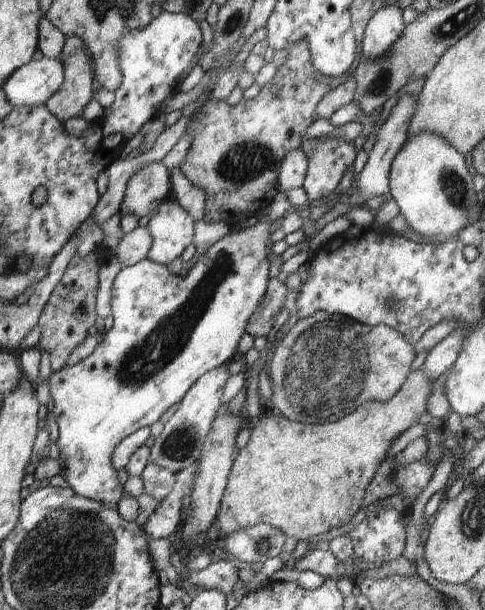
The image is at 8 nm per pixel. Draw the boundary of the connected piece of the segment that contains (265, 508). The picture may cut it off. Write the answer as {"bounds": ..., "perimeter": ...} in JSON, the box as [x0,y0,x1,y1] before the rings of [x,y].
{"bounds":[216,368,434,541],"perimeter":[[[418,368],[410,373],[391,400],[366,402],[335,422],[303,424],[278,413],[257,418],[246,446],[238,450],[216,516],[223,536],[257,524],[269,524],[281,530],[286,537],[308,541],[317,534],[329,532],[331,528],[349,524],[362,508],[365,488],[385,460],[391,442],[410,426],[418,424],[419,418],[426,413],[433,384],[434,381],[425,376],[423,369]]]}

